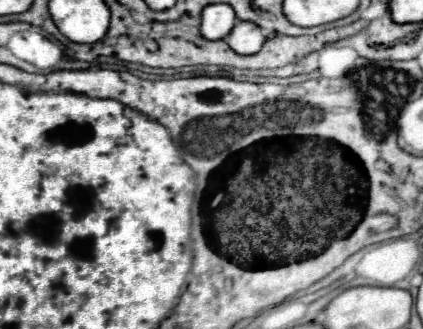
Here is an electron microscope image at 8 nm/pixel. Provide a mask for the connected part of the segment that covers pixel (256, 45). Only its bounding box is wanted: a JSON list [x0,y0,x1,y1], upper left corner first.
[226,20,264,56]

